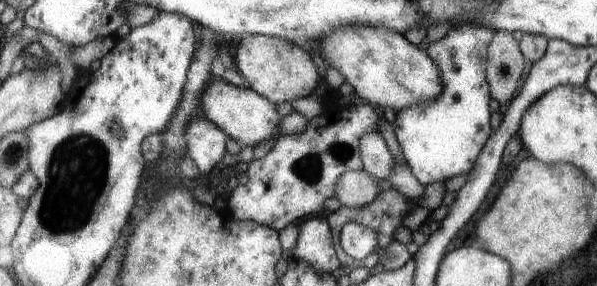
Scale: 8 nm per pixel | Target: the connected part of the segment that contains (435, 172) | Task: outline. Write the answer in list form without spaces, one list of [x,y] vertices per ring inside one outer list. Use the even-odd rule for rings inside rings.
[[[462,21],[454,26],[450,24],[447,34],[434,42],[427,52],[441,68],[441,81],[445,85],[441,96],[431,101],[426,99],[421,103],[414,103],[397,112],[392,126],[395,136],[398,138],[406,162],[411,166],[411,171],[426,186],[432,182],[445,184],[447,180],[455,176],[468,174],[474,168],[482,149],[492,136],[490,102],[492,102],[493,94],[487,77],[487,58],[490,43],[498,31],[500,30],[490,25],[478,24],[474,21]]]

